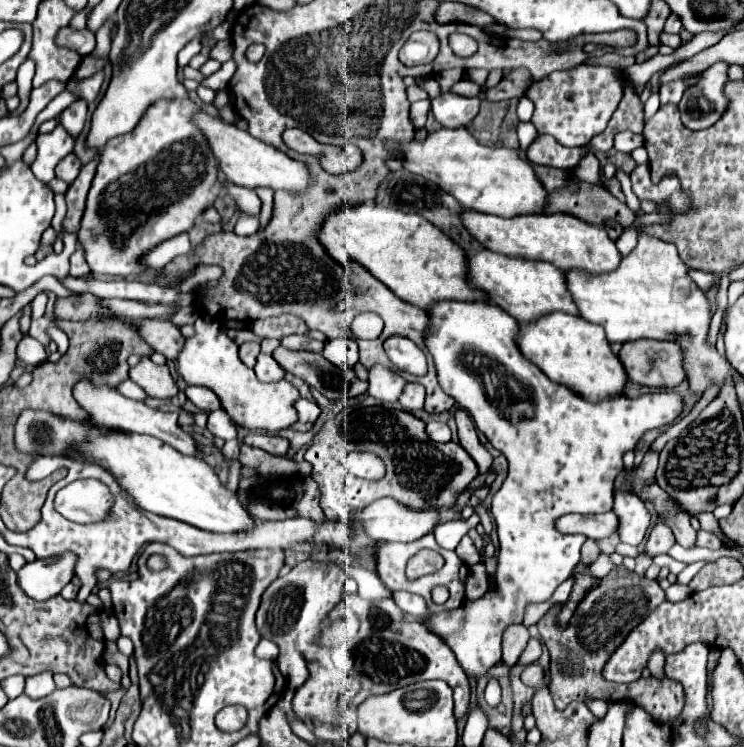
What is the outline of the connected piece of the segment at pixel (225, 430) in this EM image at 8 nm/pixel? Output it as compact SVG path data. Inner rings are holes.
M214 410L208 414L208 426L206 426L214 436L222 440L234 440L236 438L236 426L230 420L230 416L224 410Z

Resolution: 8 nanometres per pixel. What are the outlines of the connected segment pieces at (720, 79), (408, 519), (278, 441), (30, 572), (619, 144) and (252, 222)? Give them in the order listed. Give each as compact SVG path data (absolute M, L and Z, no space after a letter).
M716 62L710 66L696 86L686 90L680 100L682 124L690 130L710 128L720 120L728 108L728 98L724 98L724 84L728 82L728 62Z
M380 498L380 500L372 502L370 506L358 510L352 518L358 524L358 528L362 528L372 540L376 540L376 542L404 542L404 544L420 540L426 534L432 534L434 528L440 524L440 514L436 510L412 510L394 498Z
M258 432L248 434L244 438L244 444L266 450L266 452L270 452L274 456L286 456L286 452L290 448L290 442L286 438L282 438L282 436L266 436L266 434L258 434Z
M64 552L56 558L38 558L18 572L20 588L34 600L48 600L74 578L76 554Z
M618 132L614 138L614 148L620 152L632 152L634 148L644 146L644 136L642 134L634 134L634 132Z
M242 214L234 226L234 234L238 236L252 236L254 232L258 232L258 218L256 216L248 216L248 214Z

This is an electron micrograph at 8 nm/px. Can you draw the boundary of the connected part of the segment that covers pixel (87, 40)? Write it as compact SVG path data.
M66 26L64 30L60 30L60 34L56 36L56 42L62 46L62 48L68 48L68 50L76 50L78 54L90 54L96 46L96 40L94 40L94 34L84 28L84 30L74 30L72 26Z

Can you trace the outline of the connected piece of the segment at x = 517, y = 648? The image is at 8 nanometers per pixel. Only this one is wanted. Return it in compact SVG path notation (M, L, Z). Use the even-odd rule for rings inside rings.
M522 624L508 626L508 630L504 630L502 660L504 660L506 666L514 666L518 662L518 658L524 652L528 640L530 640L530 634L528 634L526 626L522 626Z

